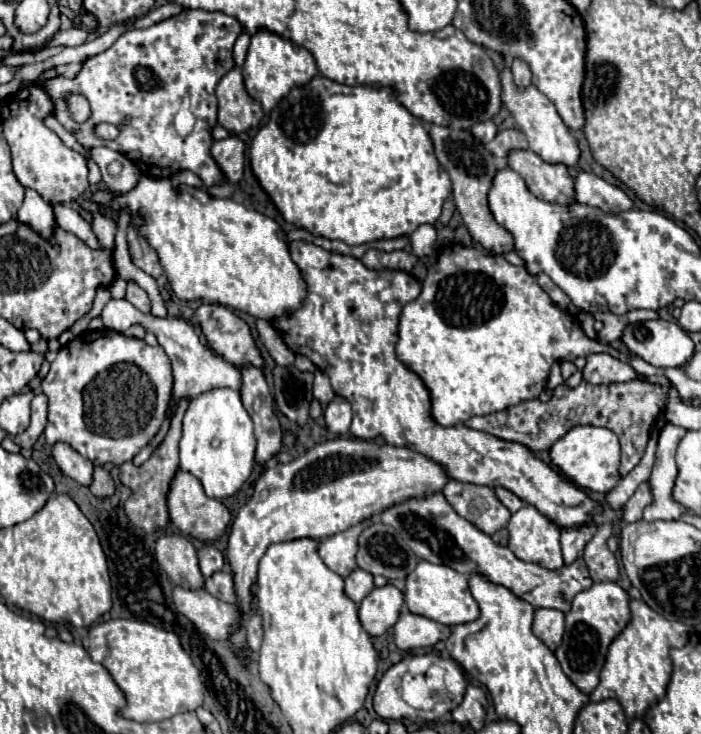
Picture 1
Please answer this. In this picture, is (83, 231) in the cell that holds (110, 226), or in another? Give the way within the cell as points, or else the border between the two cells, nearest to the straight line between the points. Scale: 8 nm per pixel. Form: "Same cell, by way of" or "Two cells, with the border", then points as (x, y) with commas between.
Two cells, with the border (90, 221), (92, 229), (95, 231), (96, 237), (98, 237), (104, 249)

